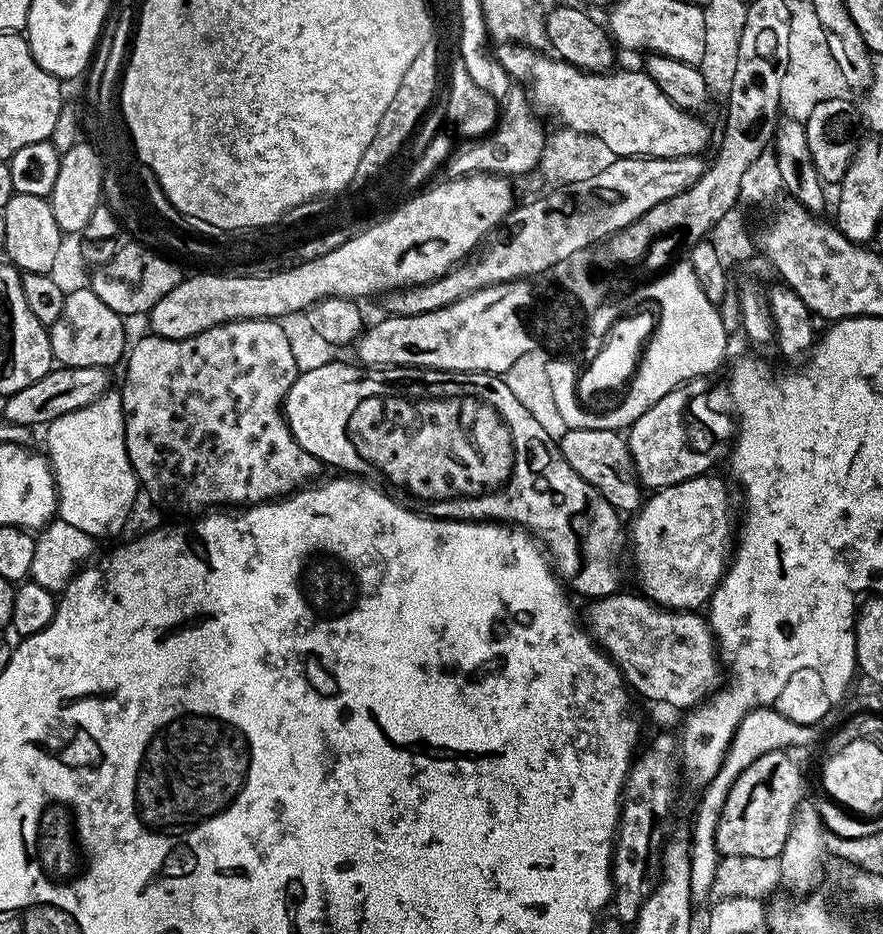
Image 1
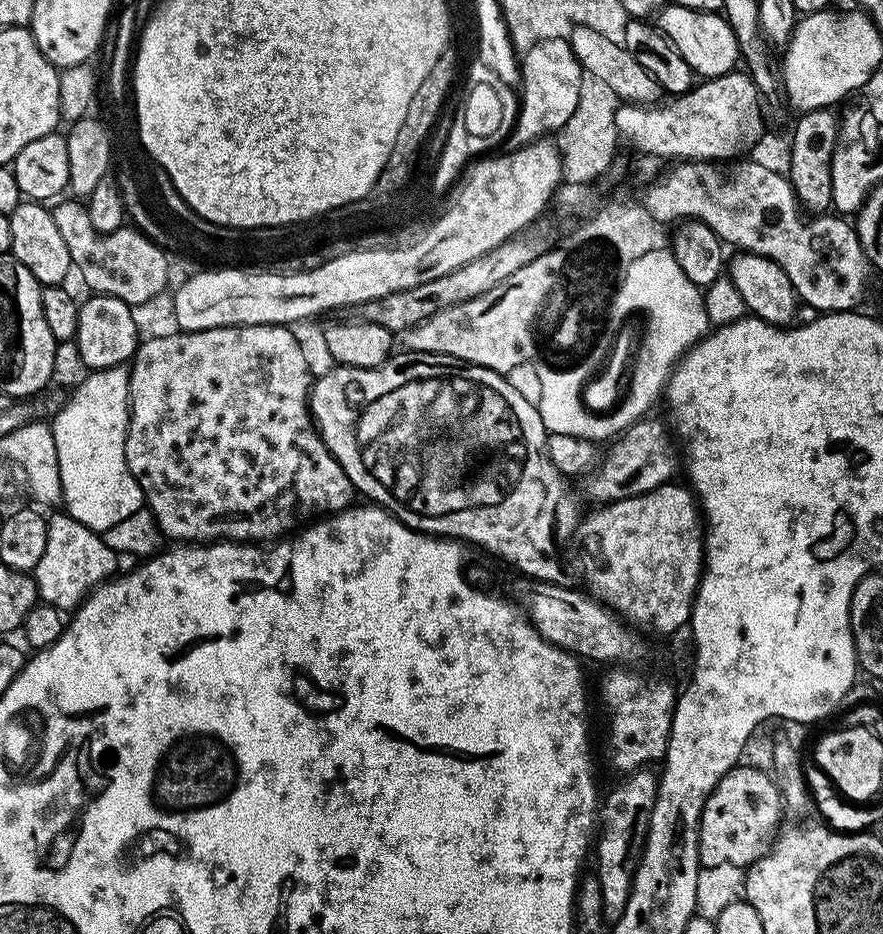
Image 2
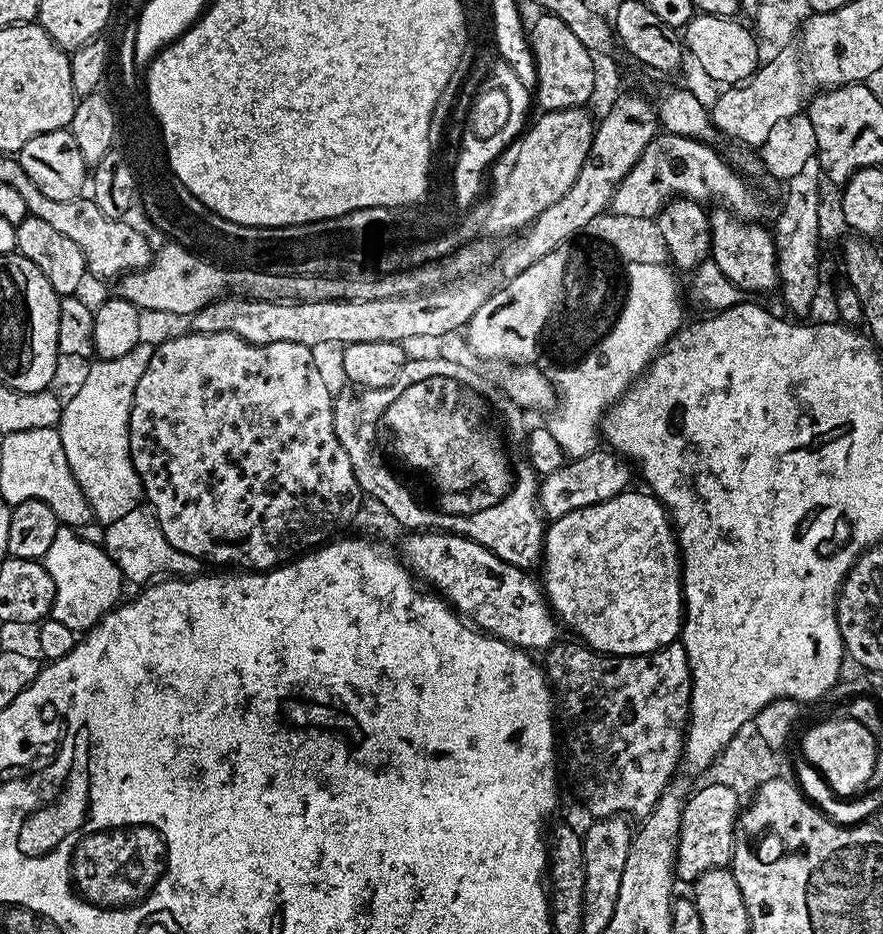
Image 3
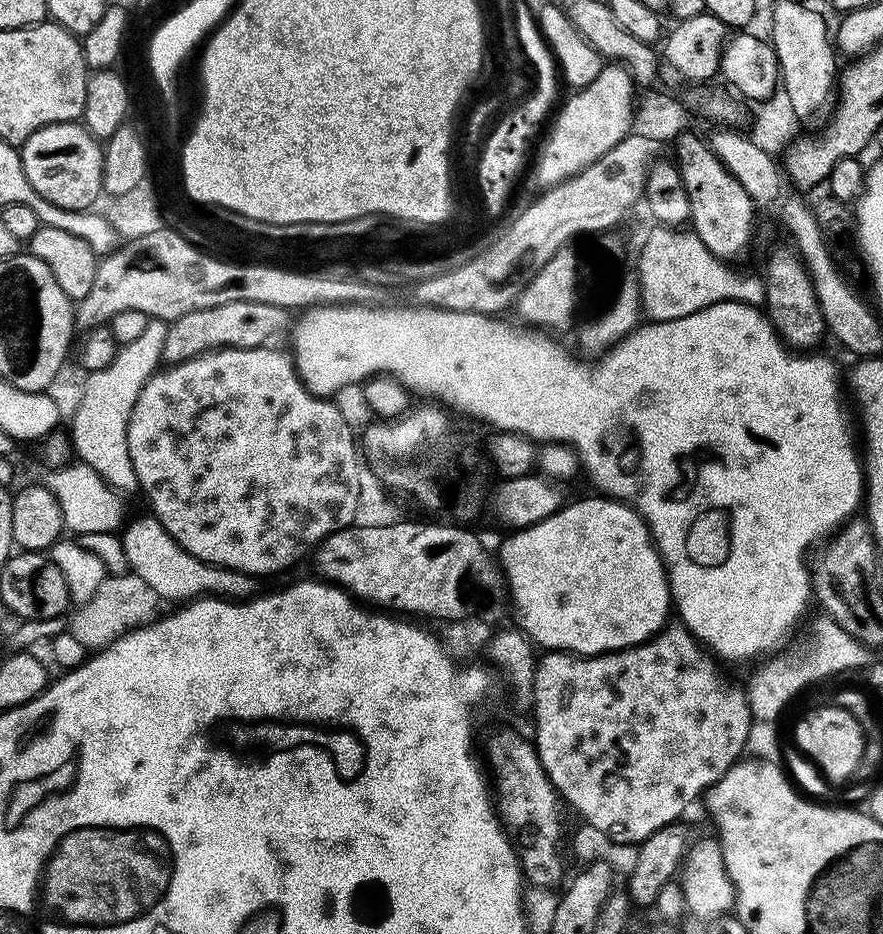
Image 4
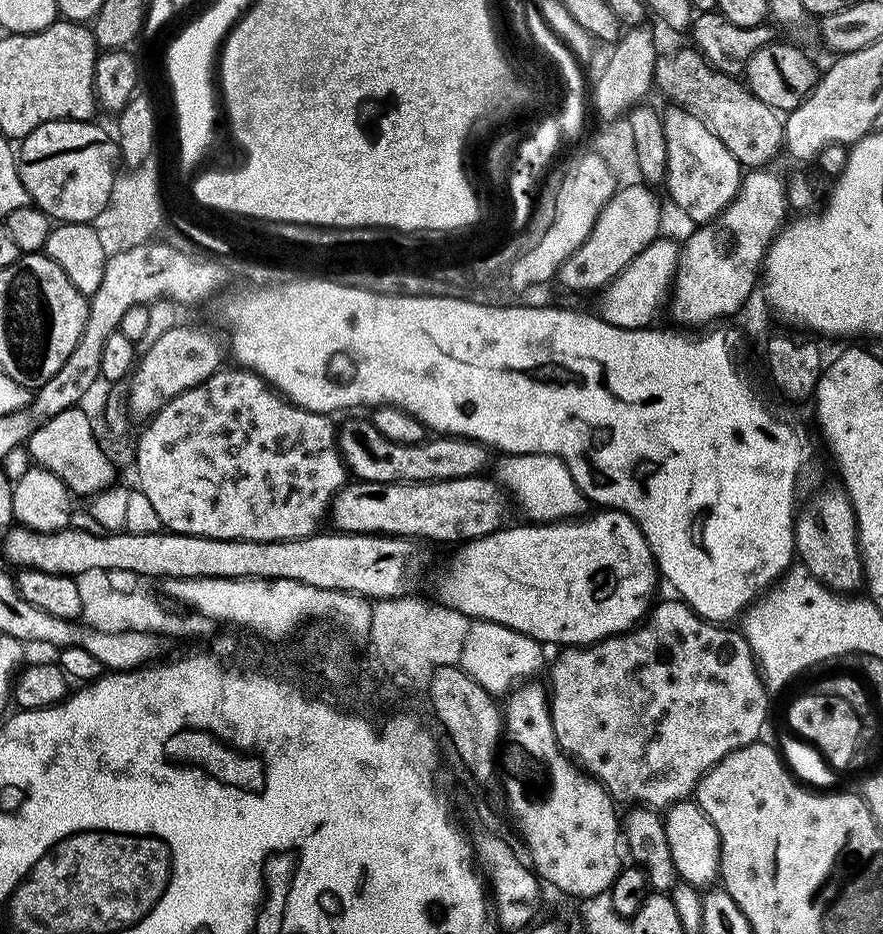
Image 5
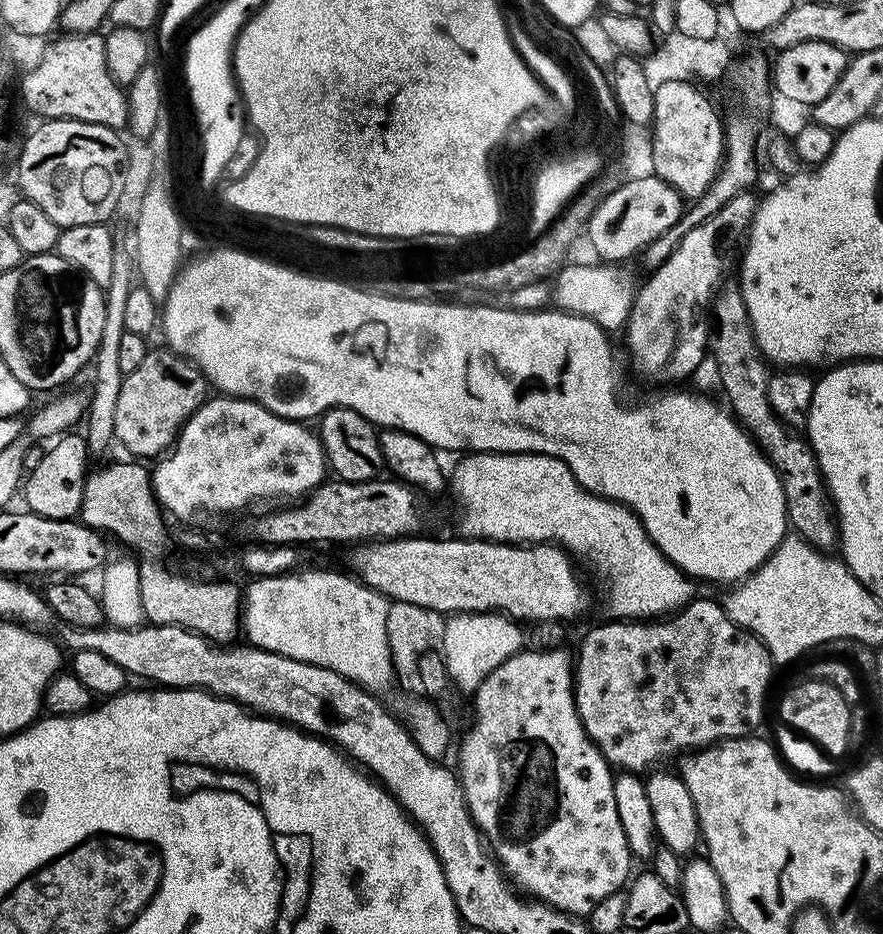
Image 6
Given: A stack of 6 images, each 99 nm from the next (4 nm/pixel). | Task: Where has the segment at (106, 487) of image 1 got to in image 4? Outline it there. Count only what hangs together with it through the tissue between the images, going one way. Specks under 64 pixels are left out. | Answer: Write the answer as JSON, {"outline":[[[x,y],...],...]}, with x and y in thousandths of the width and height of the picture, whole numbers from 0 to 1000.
{"outline":[[[169,342],[157,362],[133,374],[125,392],[101,399],[96,404],[93,433],[79,448],[82,458],[77,463],[85,487],[106,501],[126,522],[138,529],[149,526],[153,528],[157,524],[155,507],[152,506],[146,486],[146,448],[161,413],[180,395],[185,387],[190,348],[187,343]]]}

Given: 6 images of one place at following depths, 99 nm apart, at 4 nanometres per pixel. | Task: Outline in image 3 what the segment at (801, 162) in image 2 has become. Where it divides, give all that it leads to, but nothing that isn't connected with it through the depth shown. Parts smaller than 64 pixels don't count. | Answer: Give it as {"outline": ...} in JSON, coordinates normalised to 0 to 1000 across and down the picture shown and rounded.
{"outline":[[[921,169],[899,190],[890,195],[892,208],[888,224],[879,236],[879,284],[881,285],[881,314],[901,340],[911,340],[924,321],[929,308],[929,172]]]}

